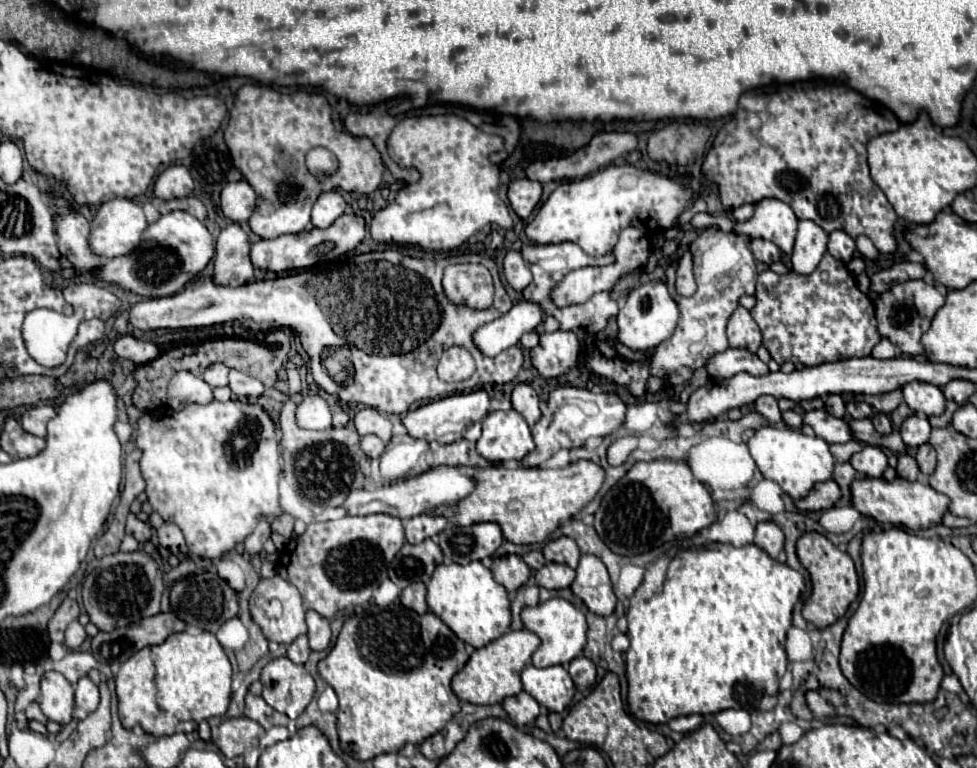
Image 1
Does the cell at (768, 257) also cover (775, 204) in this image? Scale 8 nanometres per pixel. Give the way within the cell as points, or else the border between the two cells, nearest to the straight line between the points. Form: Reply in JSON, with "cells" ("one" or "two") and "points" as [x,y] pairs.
{"cells":"two","points":[[749,239],[759,238],[766,239],[767,241],[772,241],[773,243],[775,243],[775,245],[779,246],[779,249],[781,249],[784,255]]}

